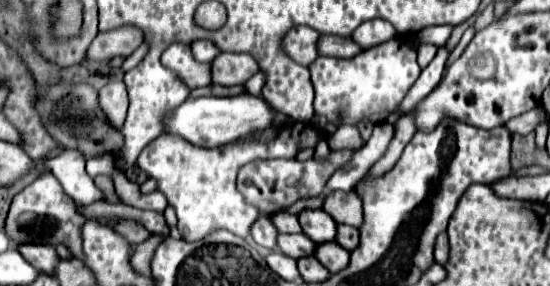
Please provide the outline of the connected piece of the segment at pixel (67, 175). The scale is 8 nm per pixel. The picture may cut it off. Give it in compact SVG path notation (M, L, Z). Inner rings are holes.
M64 150L60 156L48 160L46 168L58 178L64 192L78 204L94 204L102 200L104 192L86 174L86 158L80 150Z

